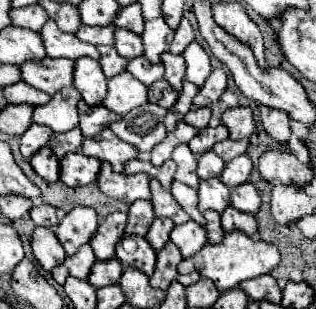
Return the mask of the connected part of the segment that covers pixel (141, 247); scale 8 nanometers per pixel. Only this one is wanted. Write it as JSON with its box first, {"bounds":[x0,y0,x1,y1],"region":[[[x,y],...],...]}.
{"bounds":[116,235,156,276],"region":[[[132,235],[132,237],[136,240],[138,248],[133,252],[126,252],[126,250],[122,248],[122,244],[118,244],[118,246],[116,246],[116,258],[120,260],[120,264],[122,264],[124,268],[132,266],[132,268],[142,270],[146,276],[152,276],[154,266],[156,266],[156,252],[154,252],[152,246],[146,242],[146,238],[137,235]]]}

